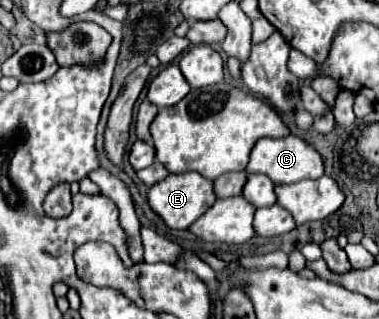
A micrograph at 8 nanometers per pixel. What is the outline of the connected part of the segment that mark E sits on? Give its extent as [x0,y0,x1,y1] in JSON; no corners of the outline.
[148,173,216,229]

